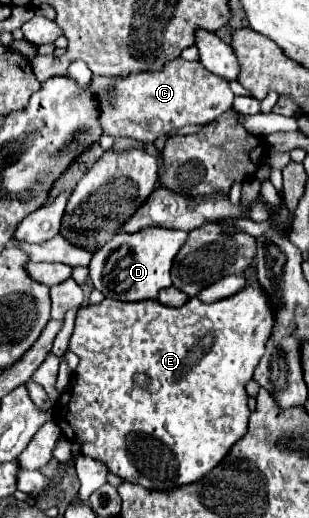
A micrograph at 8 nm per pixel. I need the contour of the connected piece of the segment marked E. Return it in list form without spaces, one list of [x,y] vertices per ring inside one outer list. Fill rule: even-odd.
[[[248,283],[238,295],[232,295],[230,299],[222,299],[216,303],[204,303],[198,297],[188,299],[182,307],[166,307],[158,301],[138,301],[138,303],[126,303],[126,301],[114,301],[104,299],[98,305],[80,307],[74,323],[74,331],[70,337],[70,351],[80,357],[78,367],[72,371],[72,381],[66,387],[66,391],[60,395],[56,407],[54,407],[54,421],[62,429],[62,435],[74,443],[80,443],[80,453],[88,455],[100,463],[106,465],[106,469],[118,477],[122,477],[128,483],[138,483],[146,489],[166,491],[176,485],[186,485],[194,479],[202,479],[206,471],[212,471],[226,451],[246,433],[246,423],[250,417],[248,409],[248,393],[244,385],[254,375],[254,365],[258,365],[258,359],[262,357],[262,351],[266,349],[266,339],[270,337],[270,327],[274,325],[274,319],[270,319],[270,307],[266,307],[266,295],[262,295],[262,289],[258,283]]]

